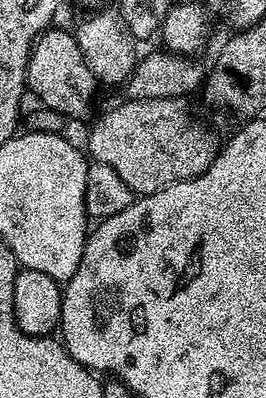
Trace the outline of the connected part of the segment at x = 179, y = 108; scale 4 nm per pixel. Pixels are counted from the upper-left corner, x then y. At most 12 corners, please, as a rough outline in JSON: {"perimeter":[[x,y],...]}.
{"perimeter":[[186,99],[124,101],[86,151],[136,197],[193,178],[221,140]]}

